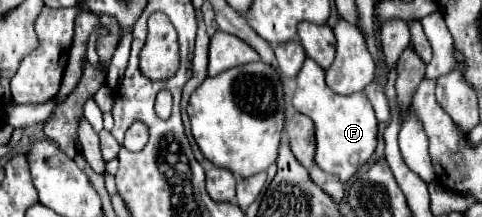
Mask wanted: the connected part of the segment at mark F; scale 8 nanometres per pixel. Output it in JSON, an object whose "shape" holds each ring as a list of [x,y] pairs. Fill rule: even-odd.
{"shape":[[[305,59],[293,95],[293,107],[311,117],[315,123],[315,165],[325,173],[333,173],[339,181],[347,181],[375,151],[377,145],[377,119],[375,111],[363,91],[351,95],[337,95],[325,85],[325,71],[313,61]]]}

